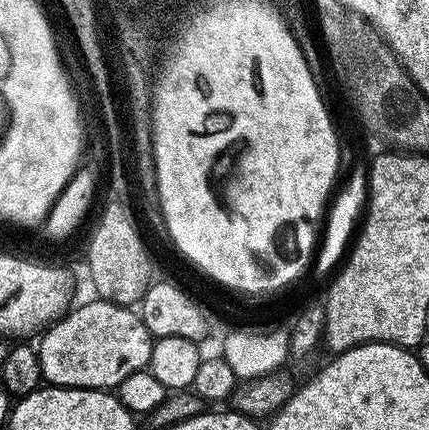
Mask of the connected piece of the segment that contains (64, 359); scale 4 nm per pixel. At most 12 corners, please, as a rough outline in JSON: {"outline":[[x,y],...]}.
{"outline":[[92,300],[38,345],[54,387],[114,391],[150,366],[141,314]]}

